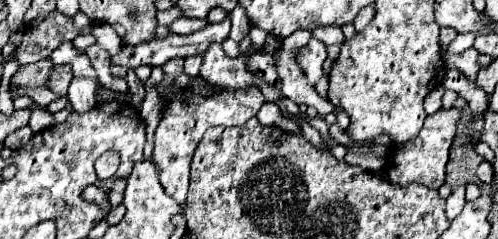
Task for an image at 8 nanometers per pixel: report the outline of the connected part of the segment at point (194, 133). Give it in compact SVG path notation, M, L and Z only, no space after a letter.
M244 86L244 88L224 88L218 92L208 94L194 94L190 88L184 88L164 110L160 124L156 126L154 134L154 164L158 168L160 184L168 196L178 200L184 206L186 192L188 192L188 178L190 178L190 162L202 134L212 126L240 126L246 124L260 106L264 104L264 96L258 86Z

